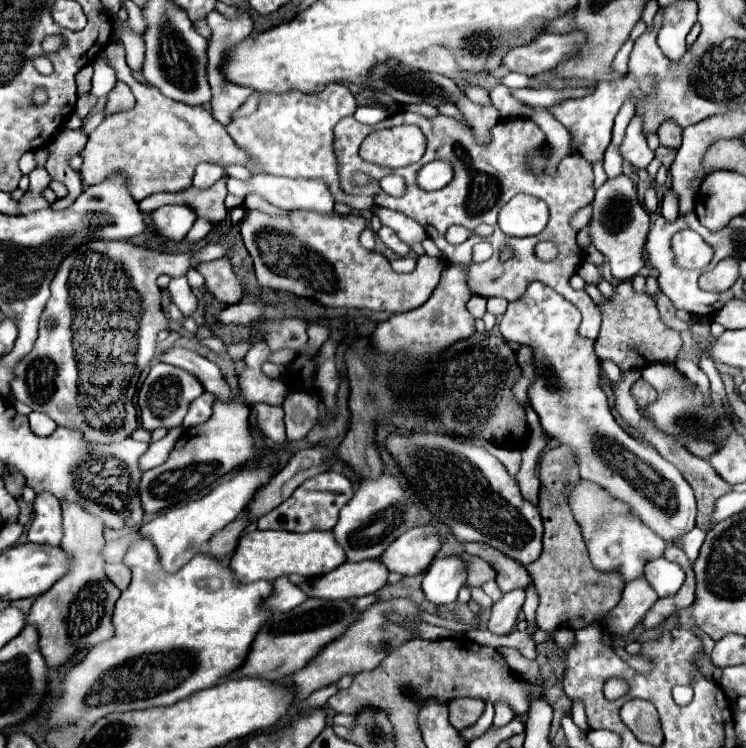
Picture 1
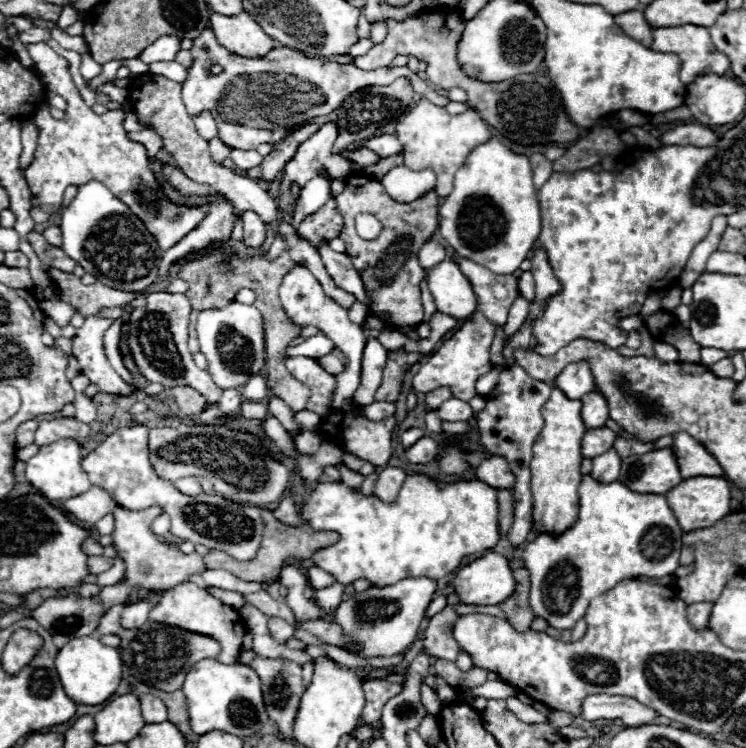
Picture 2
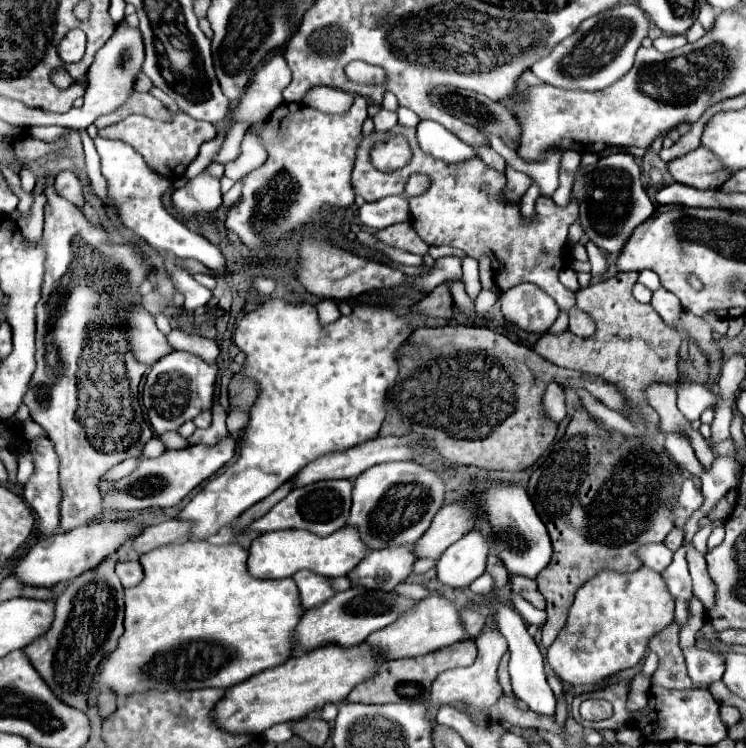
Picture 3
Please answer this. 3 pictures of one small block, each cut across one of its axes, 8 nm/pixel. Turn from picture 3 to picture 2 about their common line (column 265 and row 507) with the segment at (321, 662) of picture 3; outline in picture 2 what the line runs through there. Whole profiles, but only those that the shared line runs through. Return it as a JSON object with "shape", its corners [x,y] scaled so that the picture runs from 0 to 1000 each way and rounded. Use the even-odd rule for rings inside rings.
{"shape":[[[930,636],[914,642],[909,650],[903,650],[898,658],[893,658],[893,668],[898,679],[903,682],[909,701],[914,703],[917,711],[936,709],[936,706],[952,706],[957,698],[979,687],[979,647],[973,639],[962,636]]]}

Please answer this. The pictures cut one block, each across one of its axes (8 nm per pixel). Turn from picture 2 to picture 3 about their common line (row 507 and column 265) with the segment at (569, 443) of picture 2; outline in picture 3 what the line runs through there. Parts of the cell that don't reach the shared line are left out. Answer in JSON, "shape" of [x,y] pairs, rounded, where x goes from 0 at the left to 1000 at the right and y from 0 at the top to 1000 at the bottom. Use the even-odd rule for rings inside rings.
{"shape":[[[461,703],[458,709],[442,714],[442,717],[424,717],[410,709],[375,709],[349,714],[332,733],[332,765],[340,767],[340,773],[389,773],[399,762],[418,762],[424,767],[450,773],[464,770],[485,746],[491,743],[491,727],[483,725],[480,709],[472,703]]]}

